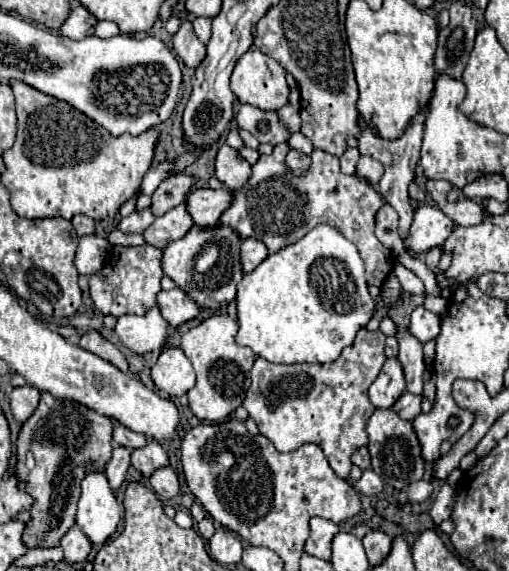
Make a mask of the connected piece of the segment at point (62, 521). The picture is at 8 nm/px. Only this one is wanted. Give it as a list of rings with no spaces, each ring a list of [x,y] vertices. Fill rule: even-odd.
[[[41,392],[41,402],[37,410],[23,424],[17,438],[17,478],[21,482],[21,488],[35,498],[35,504],[31,508],[33,520],[27,524],[27,530],[25,530],[25,542],[29,548],[57,546],[63,534],[71,528],[69,512],[71,512],[71,506],[77,504],[79,484],[83,476],[93,470],[103,470],[107,460],[111,458],[111,450],[113,450],[111,432],[113,432],[113,422],[107,416],[97,414],[95,410],[83,404],[77,404],[73,400],[59,400],[59,398],[53,398],[49,392]],[[29,448],[35,458],[35,464],[31,468],[29,468]]]

